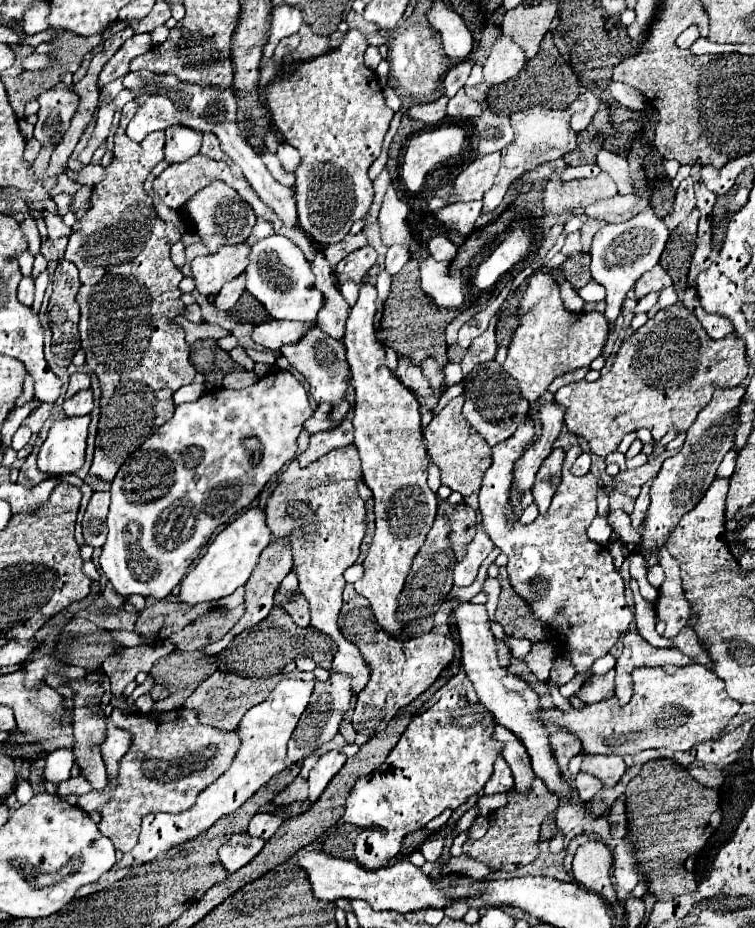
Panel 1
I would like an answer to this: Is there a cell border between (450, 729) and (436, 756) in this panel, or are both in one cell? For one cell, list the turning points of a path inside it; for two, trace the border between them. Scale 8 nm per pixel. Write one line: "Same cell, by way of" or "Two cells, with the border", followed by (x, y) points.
Same cell, by way of (441, 744)

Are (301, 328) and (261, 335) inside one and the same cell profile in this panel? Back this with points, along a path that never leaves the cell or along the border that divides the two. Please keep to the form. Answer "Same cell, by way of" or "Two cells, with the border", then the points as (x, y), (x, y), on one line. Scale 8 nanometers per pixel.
Same cell, by way of (281, 332)

